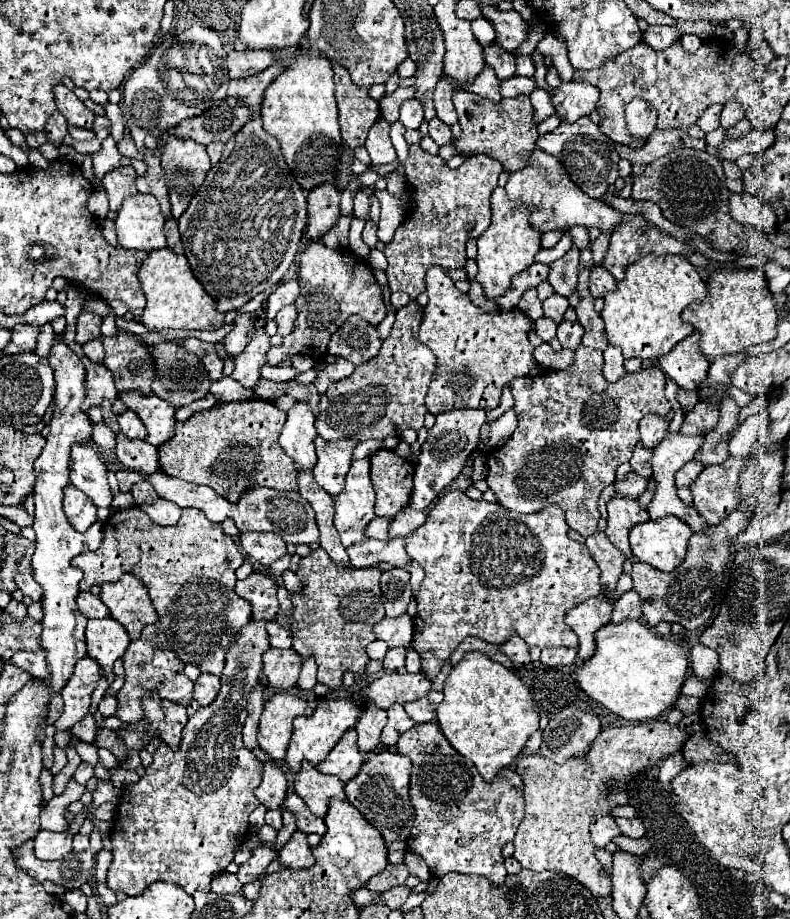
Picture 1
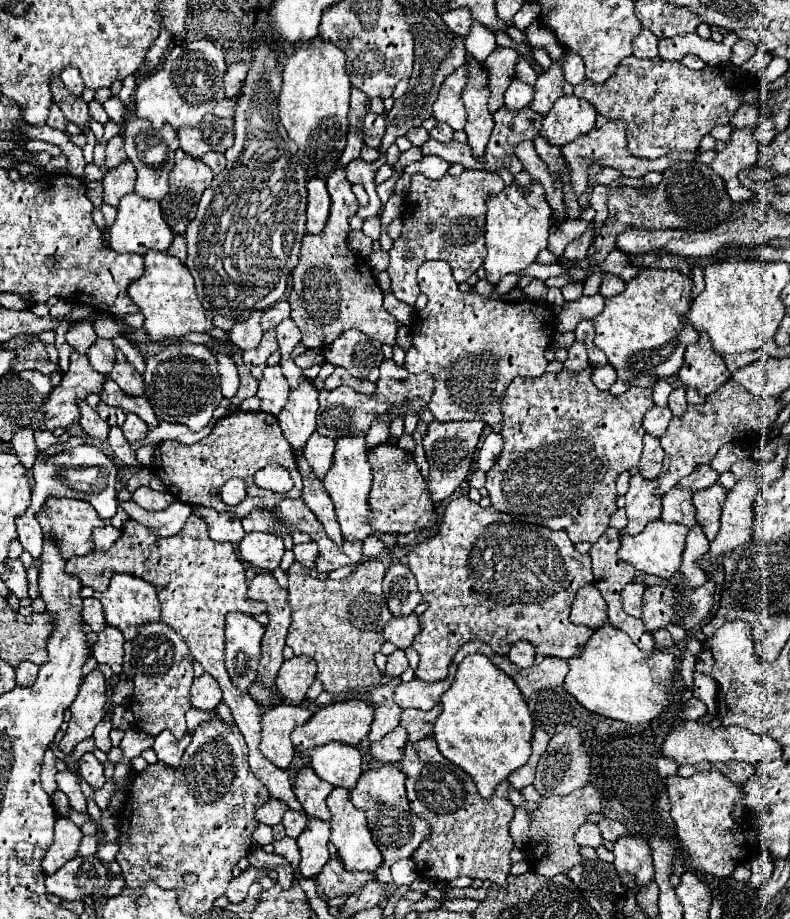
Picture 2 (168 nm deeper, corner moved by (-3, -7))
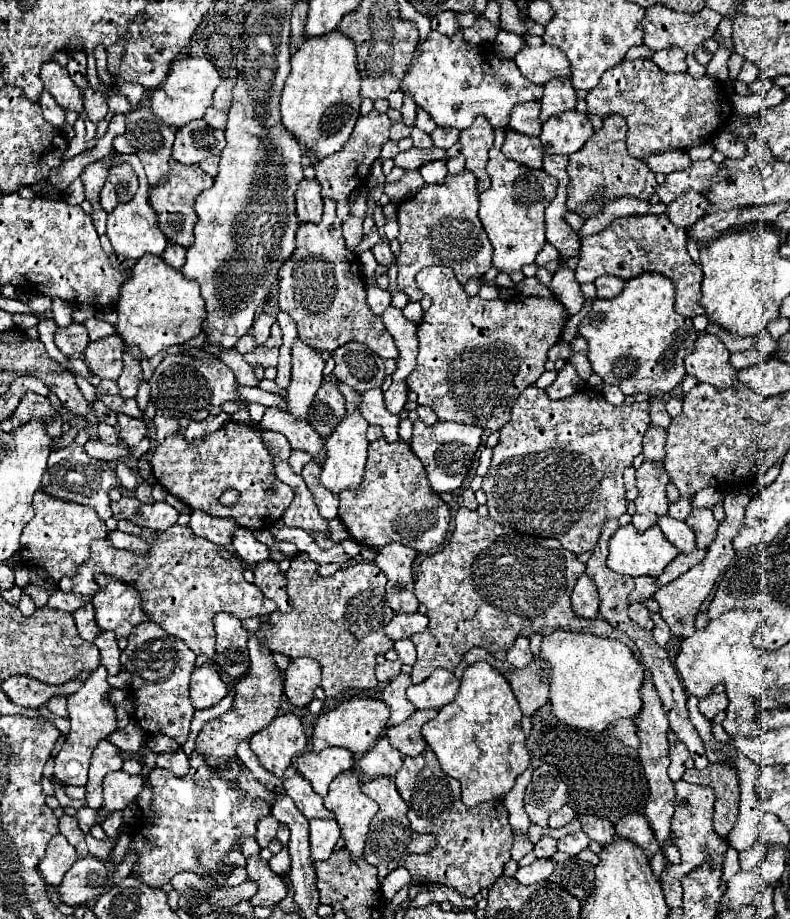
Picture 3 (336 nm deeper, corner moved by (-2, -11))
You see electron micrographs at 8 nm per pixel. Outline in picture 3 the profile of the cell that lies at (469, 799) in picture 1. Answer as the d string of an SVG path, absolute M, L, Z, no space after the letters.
M425 750L421 756L415 756L415 758L405 758L401 770L395 774L395 786L397 786L399 794L403 796L403 800L409 806L407 818L409 818L411 828L419 834L433 834L435 840L437 840L437 844L427 854L411 854L405 860L403 866L411 874L411 884L413 886L423 886L423 884L429 884L429 882L443 884L447 888L457 890L461 896L467 896L467 898L479 894L481 888L493 886L495 880L503 874L505 862L511 858L509 850L511 850L511 844L513 844L513 830L509 826L507 808L505 808L503 800L497 798L497 800L483 802L479 806L467 808L461 802L459 782L455 778L447 776L441 770L441 766L437 762L437 756L431 750Z

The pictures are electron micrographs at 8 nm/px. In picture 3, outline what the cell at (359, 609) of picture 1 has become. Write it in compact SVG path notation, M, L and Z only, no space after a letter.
M303 552L291 558L291 566L285 578L287 578L287 592L293 602L293 610L287 614L281 614L277 610L269 616L263 616L261 626L257 630L259 642L265 644L271 652L279 652L289 658L299 658L299 656L315 658L323 668L321 688L329 698L337 696L347 688L365 688L365 690L375 688L377 686L377 678L373 674L375 656L393 648L393 640L385 636L385 626L395 616L395 612L387 606L385 600L385 574L373 562L359 562L353 566L345 566L331 576L319 576L317 568L319 564L315 564Z

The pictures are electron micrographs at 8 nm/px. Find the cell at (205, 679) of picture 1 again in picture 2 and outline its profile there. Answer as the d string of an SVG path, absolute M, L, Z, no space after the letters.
M204 672L200 678L196 678L196 680L192 682L190 700L192 700L192 706L194 706L194 708L212 712L212 710L222 702L222 690L218 688L216 680L214 680L210 674Z

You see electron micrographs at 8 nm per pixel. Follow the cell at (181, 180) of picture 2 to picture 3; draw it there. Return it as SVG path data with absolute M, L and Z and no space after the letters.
M177 160L169 162L167 180L161 182L159 186L149 188L149 204L153 206L153 210L157 214L157 224L163 230L163 234L167 236L167 240L171 240L173 244L185 246L185 248L191 246L193 226L197 222L193 202L203 190L207 190L211 186L213 186L213 178L209 174L205 174L199 166L185 166L185 164L179 164Z

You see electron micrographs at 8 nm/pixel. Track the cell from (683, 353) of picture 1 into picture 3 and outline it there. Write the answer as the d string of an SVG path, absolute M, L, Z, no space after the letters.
M699 334L695 352L685 358L685 370L699 382L725 390L737 380L737 368L731 366L729 356L729 350L715 334Z

